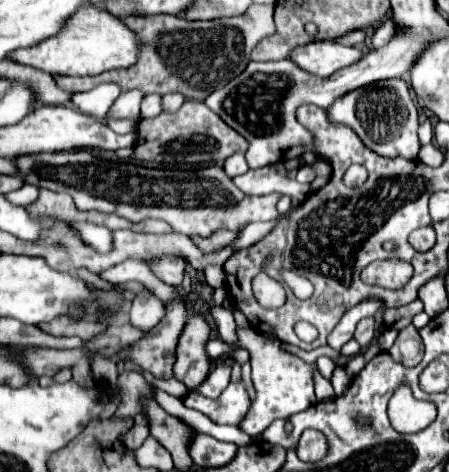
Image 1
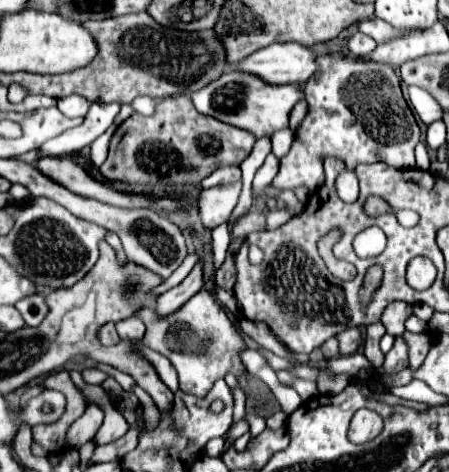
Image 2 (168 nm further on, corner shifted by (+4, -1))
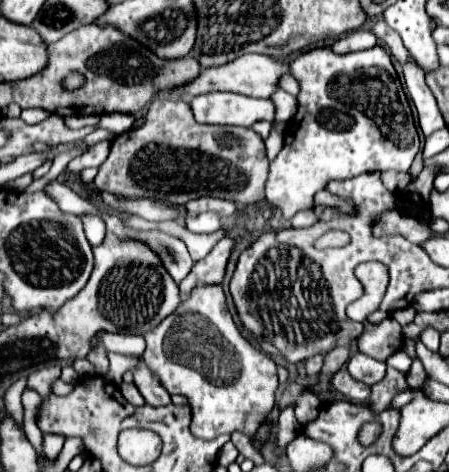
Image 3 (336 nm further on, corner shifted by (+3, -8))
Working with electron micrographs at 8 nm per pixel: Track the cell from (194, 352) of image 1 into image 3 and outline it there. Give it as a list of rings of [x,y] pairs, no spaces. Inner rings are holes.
[[[198,286],[192,290],[192,294],[180,302],[176,312],[172,312],[168,318],[164,318],[154,330],[144,334],[146,340],[146,352],[142,354],[148,368],[160,378],[162,386],[170,394],[182,394],[188,398],[188,404],[192,408],[192,424],[190,430],[196,438],[210,440],[220,434],[230,434],[234,430],[244,432],[246,436],[252,436],[264,416],[274,406],[274,392],[278,388],[278,374],[274,360],[254,348],[236,328],[228,308],[226,308],[226,296],[220,286]]]

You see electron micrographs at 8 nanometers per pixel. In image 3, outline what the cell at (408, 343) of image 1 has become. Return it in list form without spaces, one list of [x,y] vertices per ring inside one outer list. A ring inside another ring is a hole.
[[[388,368],[388,370],[386,370],[386,376],[372,386],[370,402],[374,404],[374,410],[376,410],[376,412],[386,410],[386,406],[390,404],[390,400],[392,400],[396,394],[404,392],[406,388],[408,388],[408,384],[406,384],[404,372],[394,370],[394,368]]]

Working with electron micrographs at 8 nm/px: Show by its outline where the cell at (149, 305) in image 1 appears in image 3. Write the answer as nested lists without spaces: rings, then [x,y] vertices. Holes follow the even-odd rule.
[[[104,334],[102,336],[104,346],[110,352],[118,352],[118,354],[130,354],[130,356],[142,356],[146,344],[142,336],[136,334]]]

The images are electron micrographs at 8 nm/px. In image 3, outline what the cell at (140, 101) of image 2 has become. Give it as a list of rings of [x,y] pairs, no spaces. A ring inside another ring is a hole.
[[[110,113],[100,117],[98,127],[106,128],[119,135],[131,129],[135,122],[135,117],[130,114]]]

